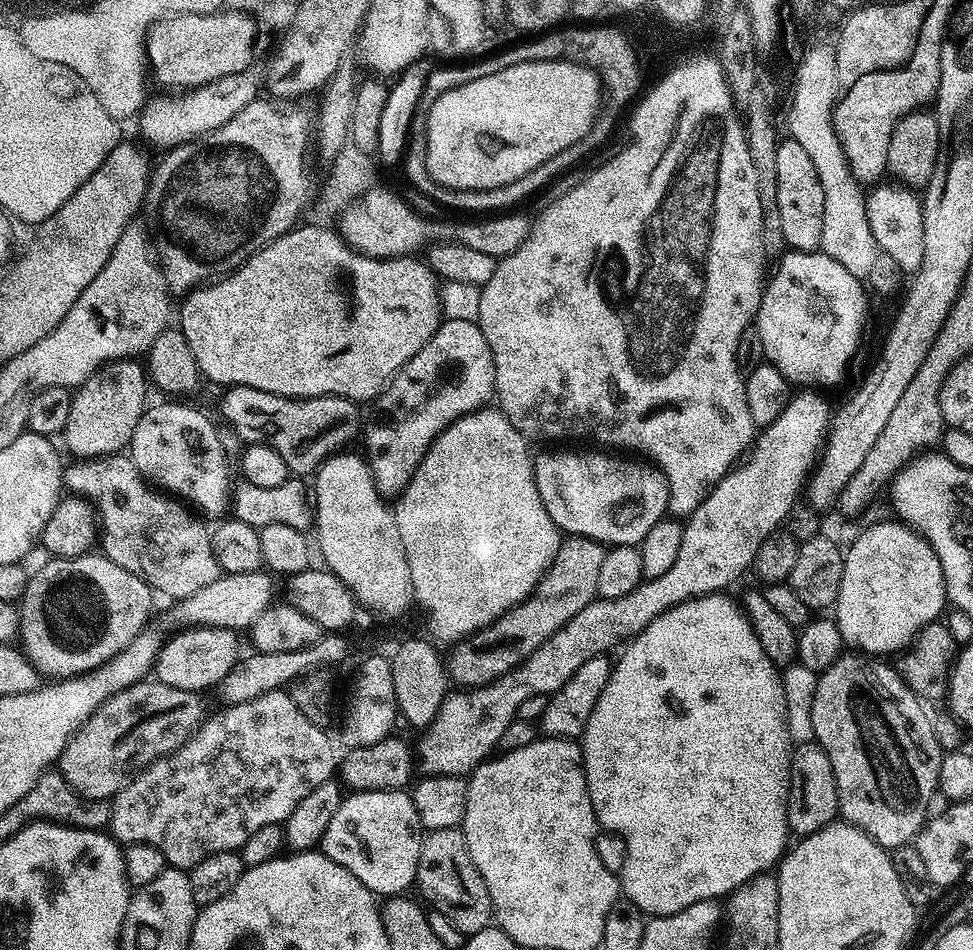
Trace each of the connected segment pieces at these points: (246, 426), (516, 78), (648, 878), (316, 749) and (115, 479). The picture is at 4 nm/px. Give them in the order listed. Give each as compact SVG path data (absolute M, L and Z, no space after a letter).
M241 384L229 387L228 392L220 400L220 412L224 420L232 424L232 428L248 444L268 444L278 454L282 454L282 462L286 462L289 473L304 474L300 472L315 473L316 469L328 459L329 456L345 447L344 444L356 432L360 424L360 416L356 413L357 405L344 396L310 396L307 398L293 398L279 396L262 390L254 390L250 386Z
M535 60L534 62L518 62L514 66L506 66L494 74L486 74L466 82L462 86L454 86L454 90L446 90L438 102L434 102L426 109L426 123L428 133L424 139L424 161L428 167L428 175L436 184L444 188L451 188L454 192L481 192L498 186L506 186L542 166L554 154L562 154L570 146L574 146L596 123L598 113L602 108L602 85L599 77L589 68L583 68L580 64L571 64L568 60Z
M728 594L699 596L697 600L687 600L666 610L654 618L646 630L627 641L620 654L620 661L617 659L613 663L610 682L606 682L606 690L602 690L602 698L598 698L598 706L594 706L594 714L590 714L590 722L586 722L582 737L586 786L597 825L603 831L605 828L608 832L617 832L624 839L624 852L628 857L618 868L623 895L634 902L645 917L669 916L678 914L678 910L686 910L686 906L694 906L694 902L719 901L747 880L771 873L789 847L788 791L794 742L788 736L788 724L784 720L784 682L777 665L766 658L766 650L762 650L762 642L758 642L747 617L737 605L736 608L732 605Z
M287 691L267 692L258 698L250 698L250 702L233 704L224 711L226 712L222 713L221 716L205 719L204 723L200 725L199 731L184 747L170 756L165 756L163 760L156 760L135 778L129 780L122 791L115 795L111 801L112 822L110 832L121 845L127 846L146 842L150 846L158 846L171 867L190 870L198 862L210 858L210 854L239 850L246 842L246 838L250 838L250 834L255 834L257 830L262 830L262 826L283 824L290 813L296 809L298 802L302 802L302 798L306 798L306 794L310 794L310 790L314 790L314 786L322 786L322 782L333 779L337 775L338 755L336 756L335 750L332 749L331 738L323 732L325 729L321 725L310 722L310 718L306 718L306 714L302 714L302 710Z
M131 455L90 456L76 458L71 462L73 464L69 463L64 469L64 488L71 495L87 501L98 513L98 544L104 547L101 548L103 555L109 556L123 570L144 580L153 593L160 595L161 592L173 602L179 602L190 594L198 594L198 590L210 586L210 582L222 574L214 558L209 525L204 525L205 521L179 499L157 490L145 480L134 466Z

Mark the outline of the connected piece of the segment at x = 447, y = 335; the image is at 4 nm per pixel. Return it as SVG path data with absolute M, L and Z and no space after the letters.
M444 320L436 333L402 366L396 377L388 384L387 388L375 401L374 407L380 413L376 421L368 428L368 460L372 466L372 476L381 496L395 498L403 492L405 486L414 478L414 470L422 462L422 458L430 450L430 446L441 436L450 425L458 418L470 412L479 412L495 397L496 371L494 358L490 354L490 346L486 342L486 334L482 334L479 323L458 322L457 320Z

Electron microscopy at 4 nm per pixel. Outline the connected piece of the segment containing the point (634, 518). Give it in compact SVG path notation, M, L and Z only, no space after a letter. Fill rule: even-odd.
M608 450L592 451L596 452L535 453L532 469L538 494L542 498L542 506L561 533L568 536L581 536L614 548L639 545L640 541L646 538L646 534L650 534L650 526L665 519L668 512L666 478L655 464L645 462L643 459L613 454Z

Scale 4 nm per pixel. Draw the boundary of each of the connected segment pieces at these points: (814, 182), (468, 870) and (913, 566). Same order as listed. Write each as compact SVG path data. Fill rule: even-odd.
M791 138L781 139L777 146L777 198L785 245L797 252L819 249L824 209L822 182L818 182L818 170L814 170L810 154Z
M463 827L434 828L421 839L415 887L420 888L423 903L431 911L446 914L462 933L471 934L493 923L490 890L486 890L486 882L470 858Z
M891 519L870 525L844 552L842 586L834 605L834 619L845 645L864 654L899 653L925 626L937 623L945 611L944 575L932 543L915 528L908 527L899 519Z

